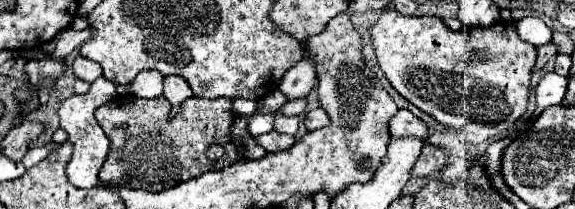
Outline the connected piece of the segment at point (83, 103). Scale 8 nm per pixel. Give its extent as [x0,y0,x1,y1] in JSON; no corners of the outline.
[59,78,117,189]

